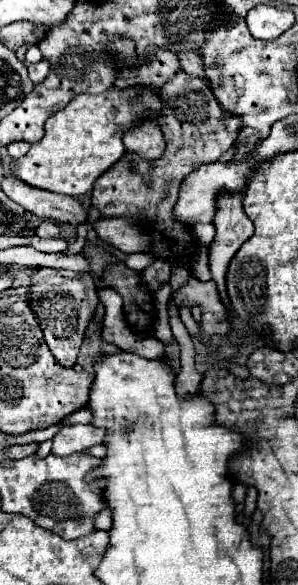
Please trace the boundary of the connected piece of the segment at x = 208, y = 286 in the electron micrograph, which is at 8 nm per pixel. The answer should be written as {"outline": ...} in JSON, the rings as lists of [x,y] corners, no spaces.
{"outline":[[[191,274],[187,284],[175,290],[173,302],[179,310],[183,306],[189,310],[201,308],[199,328],[205,336],[225,336],[231,332],[231,320],[227,308],[221,304],[215,282],[199,282],[199,278]]]}

